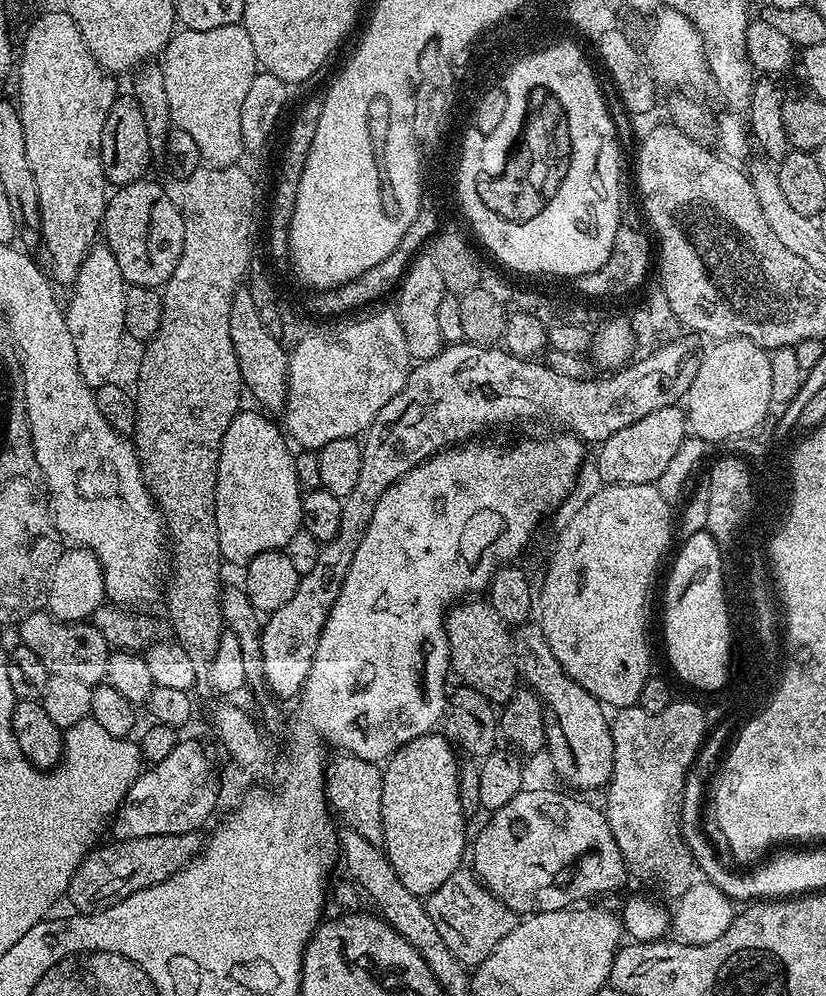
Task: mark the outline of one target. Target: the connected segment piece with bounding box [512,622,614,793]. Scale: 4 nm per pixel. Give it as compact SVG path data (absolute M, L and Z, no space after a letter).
M539 623L519 625L512 633L512 645L519 679L535 692L543 704L546 755L552 759L557 774L569 784L569 789L581 793L592 792L595 788L607 789L614 770L614 742L609 717L604 717L605 705L562 670Z

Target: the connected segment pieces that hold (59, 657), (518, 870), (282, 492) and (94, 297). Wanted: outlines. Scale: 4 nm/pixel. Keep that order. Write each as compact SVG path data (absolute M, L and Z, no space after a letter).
M41 610L19 621L19 628L19 643L34 650L42 666L46 666L51 675L74 678L77 682L86 682L89 686L95 686L105 679L110 649L106 638L102 638L102 634L98 634L98 630L90 622L67 624L51 612Z
M525 787L514 798L510 798L510 802L506 802L506 806L502 806L496 812L491 813L487 818L488 825L481 830L476 836L476 841L470 844L470 864L477 876L480 878L481 884L485 888L489 888L495 896L498 897L506 906L510 906L510 910L514 910L517 914L535 914L537 912L553 912L554 910L562 910L563 908L571 908L577 902L588 902L591 896L600 896L603 892L612 892L615 888L620 888L624 884L624 879L629 879L630 873L628 867L624 865L622 854L618 850L618 842L614 842L614 834L608 825L607 815L603 811L600 812L592 804L587 804L584 799L576 794L569 794L567 791L555 792L552 788L531 788Z
M242 410L230 422L230 426L222 438L220 457L218 458L218 466L216 467L216 521L218 522L218 546L220 547L221 557L223 557L227 563L229 560L232 564L240 564L239 566L248 565L254 558L258 558L258 554L262 554L263 552L279 552L287 549L290 538L294 538L294 534L302 526L302 489L298 482L296 457L293 449L288 449L289 441L282 431L281 425L277 423L277 421L276 425L275 422L271 420L271 418L273 418L271 415L265 414L260 410L257 411L258 412L248 412L248 410Z
M94 246L86 254L82 266L78 270L76 279L70 285L72 297L64 308L66 318L66 330L70 330L70 338L74 338L74 354L78 354L78 370L88 387L95 390L109 383L110 374L117 365L121 356L125 355L124 319L126 318L126 281L122 270L118 270L118 258L107 246Z

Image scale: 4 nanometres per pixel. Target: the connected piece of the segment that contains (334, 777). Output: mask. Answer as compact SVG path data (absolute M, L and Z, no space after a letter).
M336 754L326 768L324 790L331 811L343 827L354 830L363 840L380 844L384 839L382 830L382 782L384 773L379 763L363 760L351 754Z

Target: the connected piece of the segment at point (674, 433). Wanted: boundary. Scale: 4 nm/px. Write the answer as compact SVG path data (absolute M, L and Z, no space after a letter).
M666 406L666 410L654 410L654 414L646 414L646 418L622 426L618 434L610 434L610 438L599 445L596 472L604 484L655 484L658 478L662 478L666 465L672 461L689 432L683 407Z

